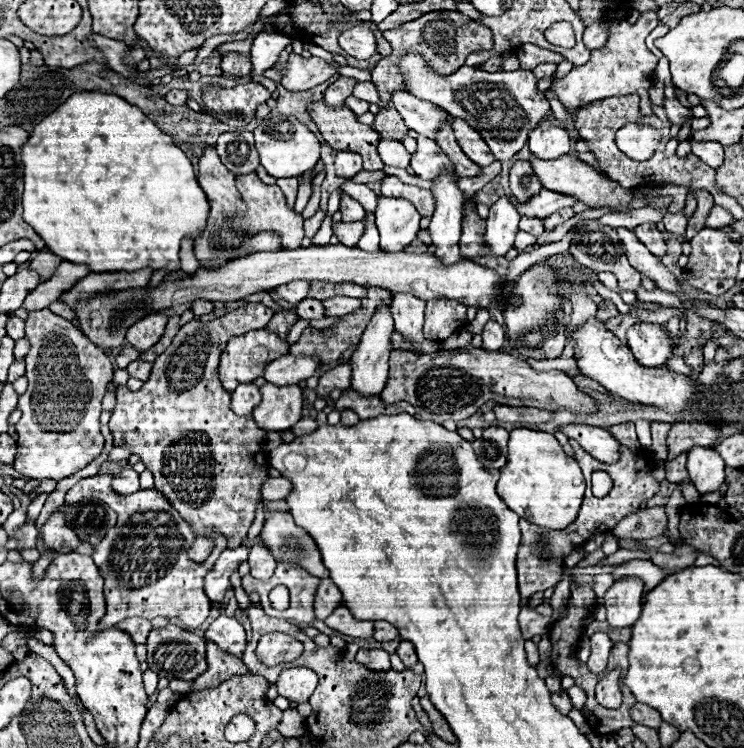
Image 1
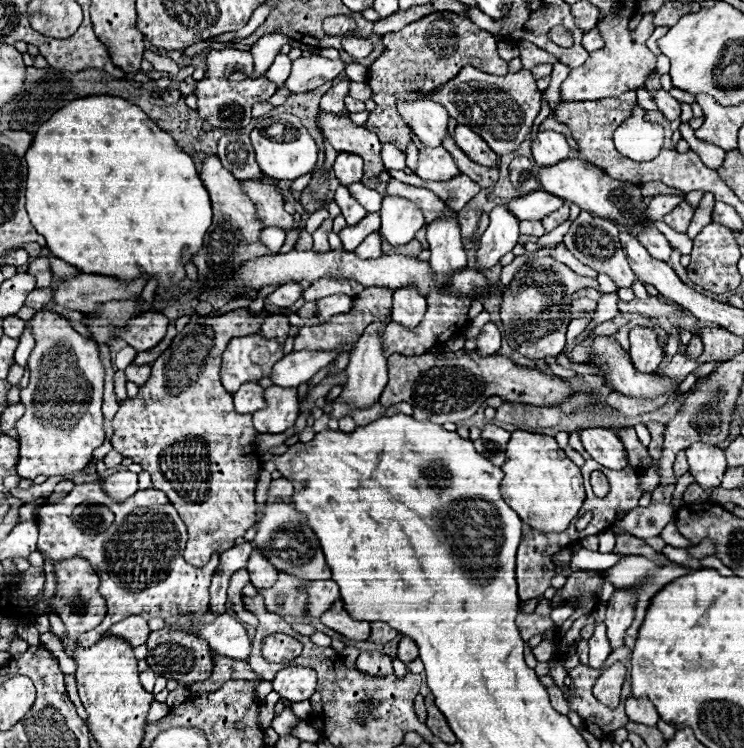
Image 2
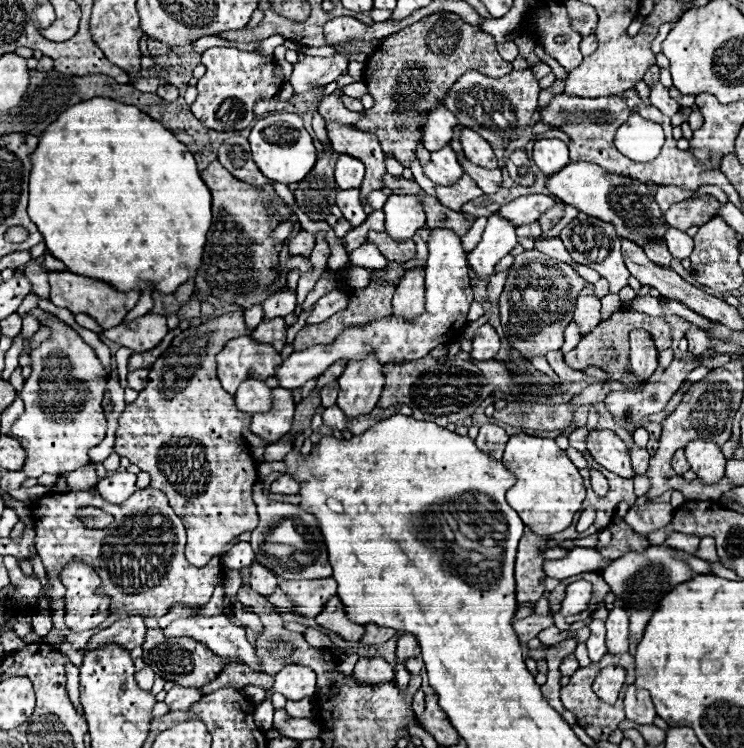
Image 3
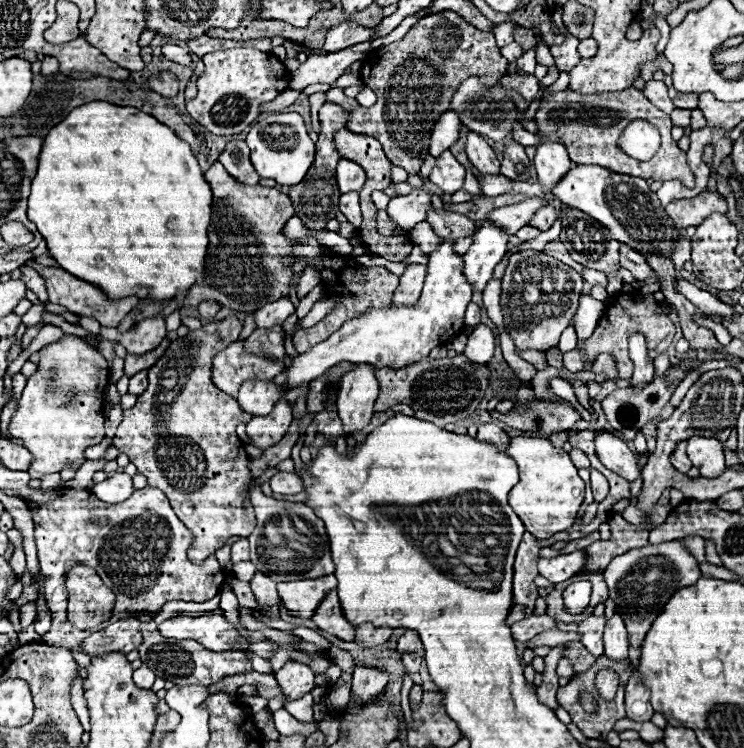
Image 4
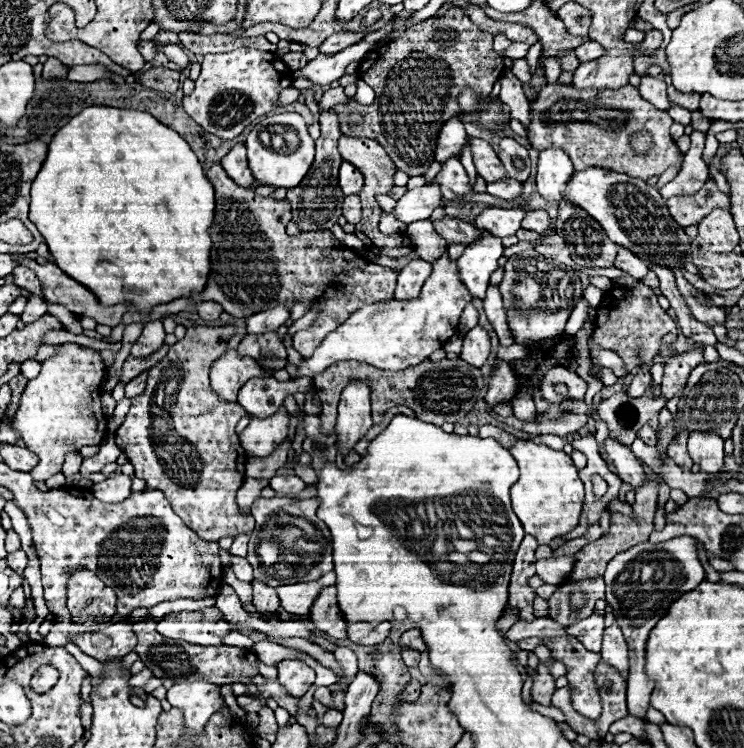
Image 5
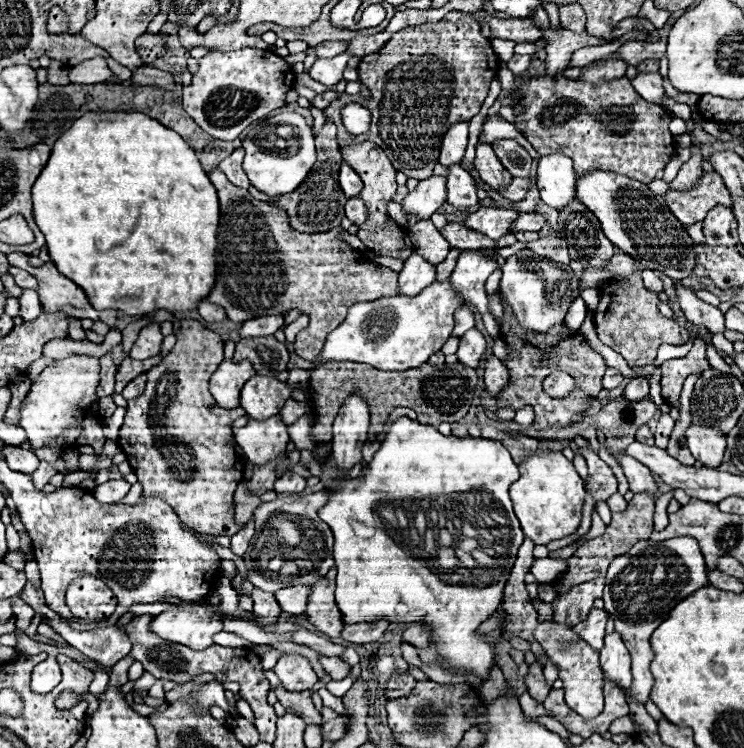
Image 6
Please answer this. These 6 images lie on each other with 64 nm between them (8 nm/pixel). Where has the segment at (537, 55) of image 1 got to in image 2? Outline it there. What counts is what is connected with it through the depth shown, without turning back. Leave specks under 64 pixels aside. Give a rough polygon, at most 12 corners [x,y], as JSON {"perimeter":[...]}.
{"perimeter":[[531,42],[518,43],[522,68],[554,64],[558,58]]}

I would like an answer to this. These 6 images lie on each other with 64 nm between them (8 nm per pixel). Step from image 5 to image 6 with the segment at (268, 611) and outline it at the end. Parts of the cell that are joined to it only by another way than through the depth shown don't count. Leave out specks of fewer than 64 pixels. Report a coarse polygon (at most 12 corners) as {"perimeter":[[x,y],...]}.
{"perimeter":[[254,588],[254,612],[262,618],[278,618],[274,594]]}

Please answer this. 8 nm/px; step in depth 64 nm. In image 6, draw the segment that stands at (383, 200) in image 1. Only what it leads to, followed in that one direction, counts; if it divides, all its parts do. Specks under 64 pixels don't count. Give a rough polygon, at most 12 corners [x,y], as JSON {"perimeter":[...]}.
{"perimeter":[[430,176],[408,192],[410,218],[430,218],[446,202],[446,178]]}

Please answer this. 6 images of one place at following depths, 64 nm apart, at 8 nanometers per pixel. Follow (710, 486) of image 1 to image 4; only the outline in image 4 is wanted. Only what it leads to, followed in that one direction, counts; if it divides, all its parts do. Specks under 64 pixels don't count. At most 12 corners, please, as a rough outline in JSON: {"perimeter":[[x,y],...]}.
{"perimeter":[[690,438],[688,458],[702,478],[726,470],[722,442]]}

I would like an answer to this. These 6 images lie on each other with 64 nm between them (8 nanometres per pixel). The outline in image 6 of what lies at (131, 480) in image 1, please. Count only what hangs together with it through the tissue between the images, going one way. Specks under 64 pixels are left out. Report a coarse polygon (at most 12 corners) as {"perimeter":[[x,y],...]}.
{"perimeter":[[124,478],[96,486],[92,494],[104,504],[116,504],[128,494]]}

